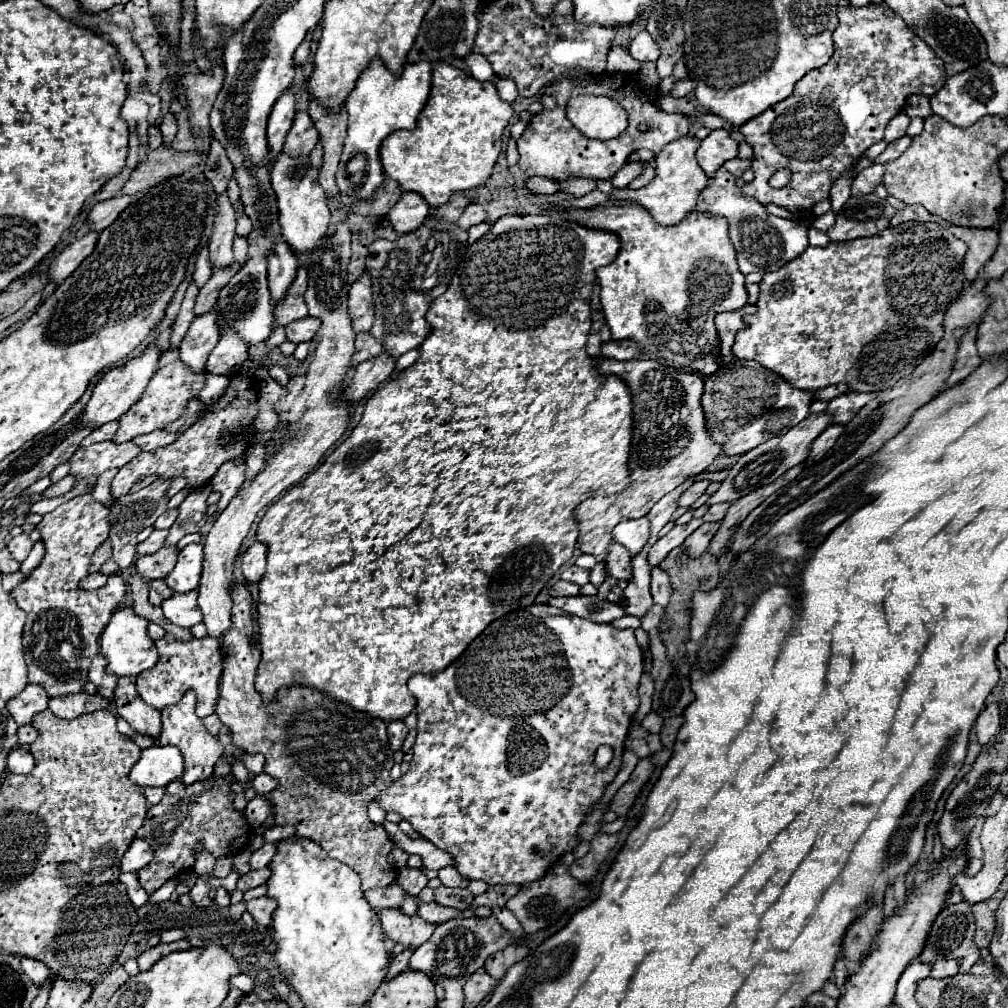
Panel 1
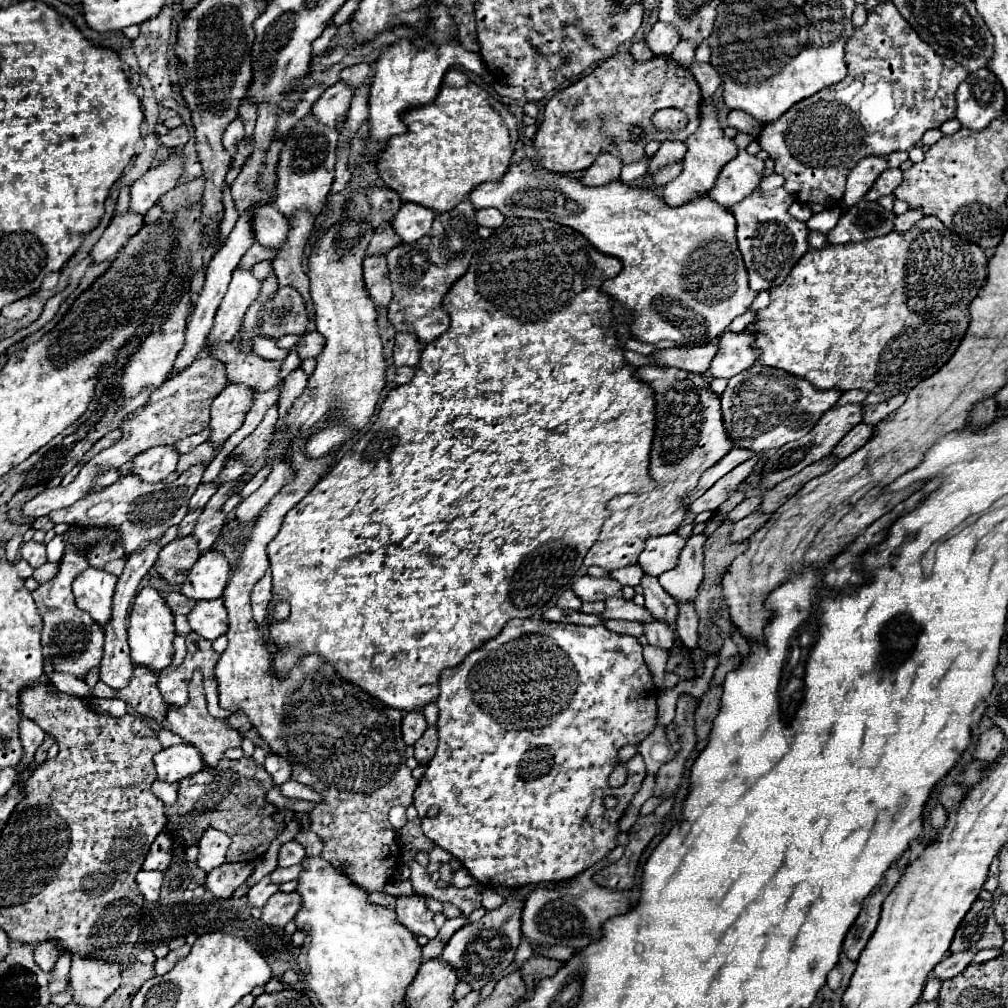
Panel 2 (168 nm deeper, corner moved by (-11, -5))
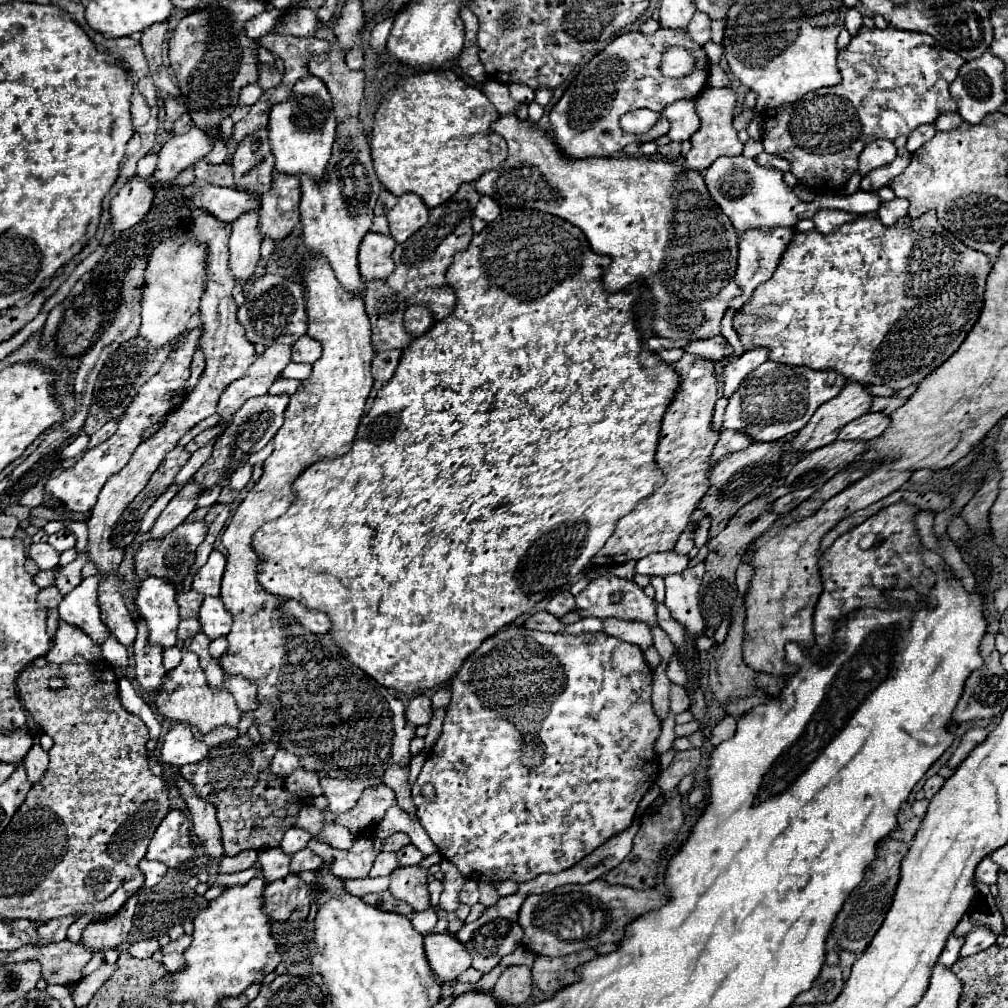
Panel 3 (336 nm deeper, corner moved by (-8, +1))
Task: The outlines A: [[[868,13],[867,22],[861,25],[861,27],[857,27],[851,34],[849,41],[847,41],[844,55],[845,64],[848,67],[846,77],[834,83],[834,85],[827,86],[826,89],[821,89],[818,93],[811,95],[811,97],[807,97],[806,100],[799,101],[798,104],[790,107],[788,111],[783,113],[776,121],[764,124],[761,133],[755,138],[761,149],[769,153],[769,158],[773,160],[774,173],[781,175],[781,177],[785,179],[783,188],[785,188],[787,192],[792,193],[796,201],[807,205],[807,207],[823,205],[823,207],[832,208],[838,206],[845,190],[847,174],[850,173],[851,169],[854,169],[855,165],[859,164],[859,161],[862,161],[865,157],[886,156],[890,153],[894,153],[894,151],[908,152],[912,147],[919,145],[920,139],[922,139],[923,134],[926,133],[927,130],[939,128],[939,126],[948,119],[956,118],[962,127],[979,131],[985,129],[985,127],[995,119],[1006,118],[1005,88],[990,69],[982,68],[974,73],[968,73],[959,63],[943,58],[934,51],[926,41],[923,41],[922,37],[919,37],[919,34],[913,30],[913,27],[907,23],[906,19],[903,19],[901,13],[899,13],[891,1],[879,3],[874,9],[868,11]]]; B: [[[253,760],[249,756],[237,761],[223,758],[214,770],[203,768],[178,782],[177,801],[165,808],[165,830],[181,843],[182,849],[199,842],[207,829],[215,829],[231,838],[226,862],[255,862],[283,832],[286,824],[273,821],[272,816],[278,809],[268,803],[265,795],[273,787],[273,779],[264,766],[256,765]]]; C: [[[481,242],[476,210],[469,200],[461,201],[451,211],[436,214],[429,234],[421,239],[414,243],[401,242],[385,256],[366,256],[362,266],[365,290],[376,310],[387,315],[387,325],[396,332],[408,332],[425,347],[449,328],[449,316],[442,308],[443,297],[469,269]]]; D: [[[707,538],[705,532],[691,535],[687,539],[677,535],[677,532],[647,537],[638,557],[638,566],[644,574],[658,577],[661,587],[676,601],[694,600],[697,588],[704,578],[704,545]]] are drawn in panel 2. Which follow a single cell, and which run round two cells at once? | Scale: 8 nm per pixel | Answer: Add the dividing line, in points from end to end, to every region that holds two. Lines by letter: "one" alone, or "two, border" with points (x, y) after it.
A: two, border (968, 73), (956, 89), (956, 117)
B: one
C: two, border (385, 256), (392, 296), (384, 312)
D: two, border (686, 539), (675, 558), (675, 563), (657, 576)

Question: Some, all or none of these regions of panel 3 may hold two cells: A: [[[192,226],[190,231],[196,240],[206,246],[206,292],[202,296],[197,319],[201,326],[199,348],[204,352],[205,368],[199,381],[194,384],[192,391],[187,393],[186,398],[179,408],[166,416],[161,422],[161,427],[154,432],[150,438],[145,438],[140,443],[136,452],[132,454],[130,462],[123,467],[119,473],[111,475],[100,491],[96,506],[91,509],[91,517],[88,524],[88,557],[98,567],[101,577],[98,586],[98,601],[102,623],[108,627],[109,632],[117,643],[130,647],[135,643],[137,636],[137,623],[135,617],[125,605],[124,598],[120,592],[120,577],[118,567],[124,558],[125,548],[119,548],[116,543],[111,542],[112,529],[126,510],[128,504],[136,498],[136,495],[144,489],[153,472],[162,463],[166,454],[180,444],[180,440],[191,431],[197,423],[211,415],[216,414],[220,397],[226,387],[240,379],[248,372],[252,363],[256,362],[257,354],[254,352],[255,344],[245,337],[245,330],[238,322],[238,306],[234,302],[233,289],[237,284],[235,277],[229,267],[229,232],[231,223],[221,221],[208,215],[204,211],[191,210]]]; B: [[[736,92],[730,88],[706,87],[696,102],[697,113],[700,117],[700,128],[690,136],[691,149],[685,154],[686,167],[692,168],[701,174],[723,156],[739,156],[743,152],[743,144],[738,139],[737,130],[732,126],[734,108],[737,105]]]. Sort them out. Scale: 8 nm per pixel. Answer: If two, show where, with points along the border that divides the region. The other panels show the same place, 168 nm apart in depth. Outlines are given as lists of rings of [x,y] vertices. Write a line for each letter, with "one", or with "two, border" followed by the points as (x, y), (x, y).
A: one
B: one

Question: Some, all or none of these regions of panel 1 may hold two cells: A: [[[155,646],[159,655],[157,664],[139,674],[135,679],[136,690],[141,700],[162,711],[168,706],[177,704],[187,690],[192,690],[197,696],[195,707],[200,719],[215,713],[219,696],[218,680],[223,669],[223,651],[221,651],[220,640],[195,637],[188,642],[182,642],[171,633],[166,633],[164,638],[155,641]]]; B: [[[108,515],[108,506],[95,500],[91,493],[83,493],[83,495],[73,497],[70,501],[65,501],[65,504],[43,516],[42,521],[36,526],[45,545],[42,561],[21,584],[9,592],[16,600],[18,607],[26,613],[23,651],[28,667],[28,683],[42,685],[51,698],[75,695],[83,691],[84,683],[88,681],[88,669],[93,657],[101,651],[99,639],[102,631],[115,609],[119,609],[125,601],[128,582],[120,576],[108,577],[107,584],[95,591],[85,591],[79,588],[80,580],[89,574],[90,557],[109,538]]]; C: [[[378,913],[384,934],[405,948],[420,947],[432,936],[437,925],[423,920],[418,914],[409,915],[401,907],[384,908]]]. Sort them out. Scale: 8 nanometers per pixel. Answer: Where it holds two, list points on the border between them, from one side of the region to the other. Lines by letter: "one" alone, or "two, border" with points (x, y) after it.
A: one
B: one
C: one

